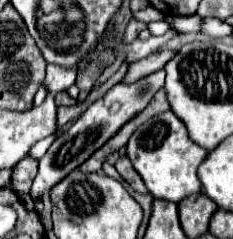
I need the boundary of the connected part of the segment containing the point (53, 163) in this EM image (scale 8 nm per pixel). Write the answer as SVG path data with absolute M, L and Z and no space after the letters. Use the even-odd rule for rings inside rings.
M158 70L134 84L116 84L112 86L100 100L96 100L66 132L60 132L58 138L52 142L48 152L40 158L38 176L34 178L34 184L30 188L30 196L34 202L38 202L44 192L50 192L62 178L66 178L72 170L76 170L92 152L96 152L108 138L112 138L122 124L126 124L136 112L140 112L152 96L164 86L164 70ZM152 92L152 94L150 94Z

